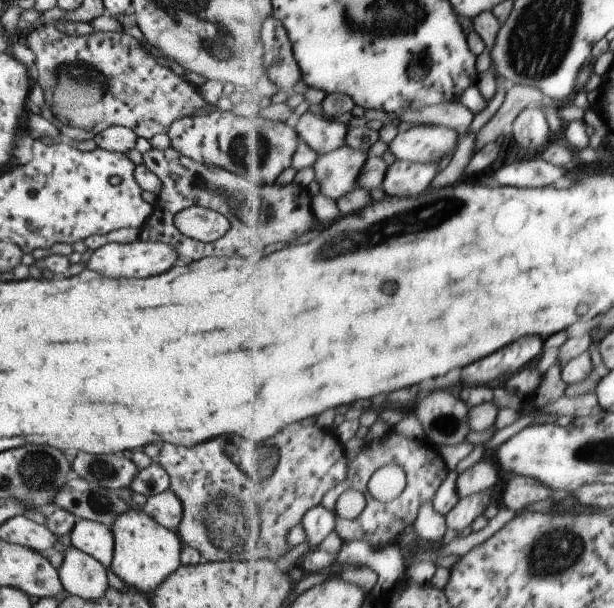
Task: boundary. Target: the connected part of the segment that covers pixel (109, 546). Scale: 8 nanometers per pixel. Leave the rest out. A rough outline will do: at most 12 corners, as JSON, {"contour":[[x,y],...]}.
{"contour":[[76,518],[70,545],[105,568],[106,584],[125,589],[108,568],[114,548],[109,527]]}

